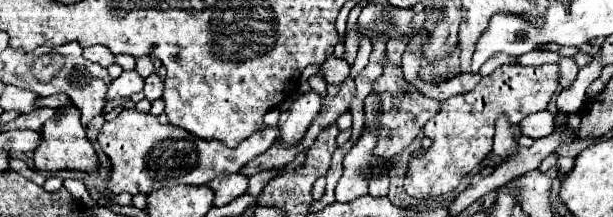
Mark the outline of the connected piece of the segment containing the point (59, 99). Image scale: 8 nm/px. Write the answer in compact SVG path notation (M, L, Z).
M51 95L51 97L37 99L37 107L63 107L69 103L71 103L71 99L67 95Z

